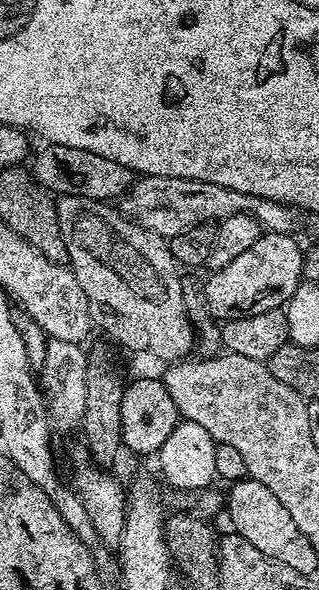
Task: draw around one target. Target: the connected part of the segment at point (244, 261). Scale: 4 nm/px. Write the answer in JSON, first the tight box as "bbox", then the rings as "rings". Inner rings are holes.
{"bbox":[204,232,303,323],"rings":[[[262,232],[261,237],[255,239],[255,243],[251,243],[251,247],[247,247],[247,251],[243,251],[243,255],[231,259],[231,263],[227,263],[227,267],[210,272],[208,274],[210,277],[209,279],[207,277],[204,286],[207,305],[210,307],[212,317],[216,318],[218,322],[224,323],[240,317],[250,317],[263,311],[281,309],[291,299],[297,285],[303,280],[301,270],[303,249],[302,246],[297,246],[295,238],[296,236],[287,233]]]}

